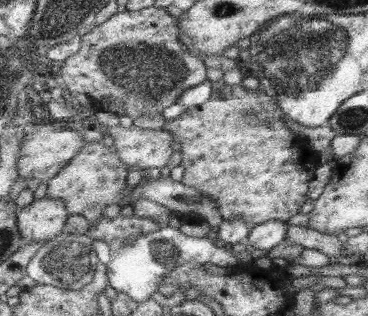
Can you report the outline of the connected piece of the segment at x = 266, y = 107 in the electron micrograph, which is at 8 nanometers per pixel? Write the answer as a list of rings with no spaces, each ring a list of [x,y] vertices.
[[[242,84],[223,86],[201,106],[190,108],[178,119],[168,121],[165,129],[174,135],[181,145],[184,176],[181,182],[195,187],[206,197],[215,199],[217,208],[226,221],[245,221],[253,228],[273,219],[290,222],[300,216],[302,205],[309,203],[310,181],[314,179],[314,169],[318,164],[318,153],[309,149],[309,141],[295,135],[282,120],[285,113],[281,105],[264,93],[262,87],[257,90],[245,89]]]

